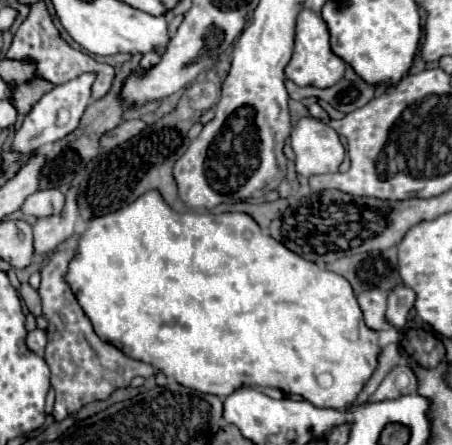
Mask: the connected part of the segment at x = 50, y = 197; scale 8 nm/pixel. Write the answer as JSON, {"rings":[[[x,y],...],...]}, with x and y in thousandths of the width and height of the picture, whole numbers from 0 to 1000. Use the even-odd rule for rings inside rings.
{"rings":[[[86,425],[64,447],[55,447],[46,474],[73,488],[108,488],[139,470],[144,438],[131,425]]]}

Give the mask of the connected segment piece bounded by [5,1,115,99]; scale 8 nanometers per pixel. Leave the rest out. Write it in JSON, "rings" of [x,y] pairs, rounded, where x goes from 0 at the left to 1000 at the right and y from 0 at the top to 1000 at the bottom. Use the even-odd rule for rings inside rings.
{"rings":[[[82,2],[82,7],[69,11],[62,38],[38,65],[38,74],[29,83],[29,97],[11,119],[11,133],[77,142],[82,173],[104,178],[117,191],[139,191],[144,182],[157,182],[157,178],[175,173],[179,164],[210,164],[215,178],[201,196],[201,222],[232,218],[237,204],[246,200],[246,187],[250,187],[250,173],[254,173],[254,155],[246,146],[219,142],[201,124],[192,124],[184,115],[170,115],[170,110],[162,110],[144,97],[144,88],[131,79],[131,65],[117,52],[117,38],[113,38],[100,2]]]}

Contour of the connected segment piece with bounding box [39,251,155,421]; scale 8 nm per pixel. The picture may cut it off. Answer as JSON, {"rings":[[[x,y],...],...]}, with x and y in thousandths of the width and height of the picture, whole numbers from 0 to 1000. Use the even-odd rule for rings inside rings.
{"rings":[[[157,564],[117,569],[113,587],[91,604],[91,640],[86,640],[95,712],[108,726],[100,811],[113,829],[113,870],[122,879],[122,915],[117,915],[122,946],[139,946],[157,928],[170,928],[192,906],[237,897],[254,874],[285,870],[290,852],[303,843],[312,847],[343,843],[343,829],[334,820],[277,802],[263,784],[254,784],[241,771],[228,771],[210,753],[201,721],[179,699],[157,645],[139,631],[139,618],[157,582],[162,582]]]}

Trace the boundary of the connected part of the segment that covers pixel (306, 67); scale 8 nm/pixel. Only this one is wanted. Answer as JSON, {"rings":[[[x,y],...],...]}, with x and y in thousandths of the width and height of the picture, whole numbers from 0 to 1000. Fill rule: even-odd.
{"rings":[[[670,20],[657,38],[653,115],[648,115],[639,146],[631,151],[635,178],[657,187],[662,196],[692,191],[706,200],[723,200],[723,196],[737,196],[737,187],[746,187],[759,173],[759,164],[763,164],[763,137],[754,128],[737,124],[737,115],[728,106],[728,70],[719,61],[719,47],[710,43],[706,29],[688,25],[688,20]]]}

